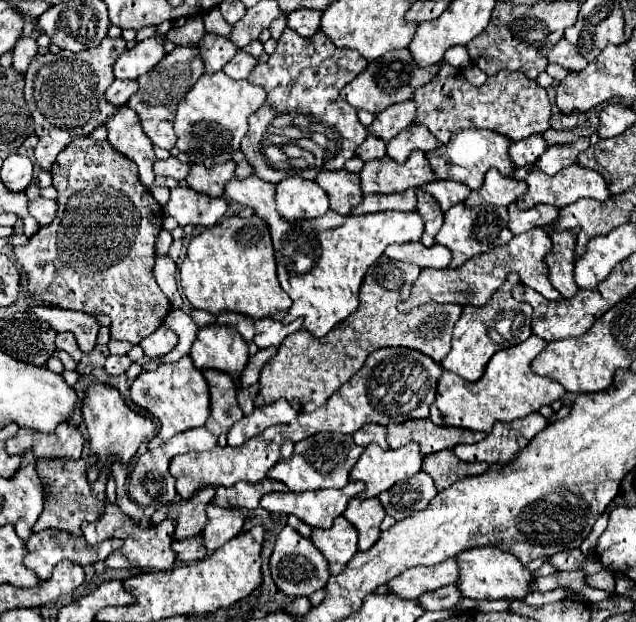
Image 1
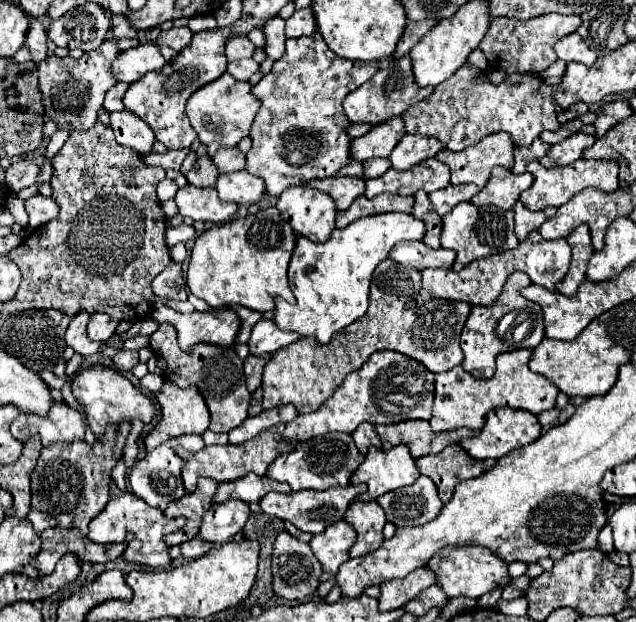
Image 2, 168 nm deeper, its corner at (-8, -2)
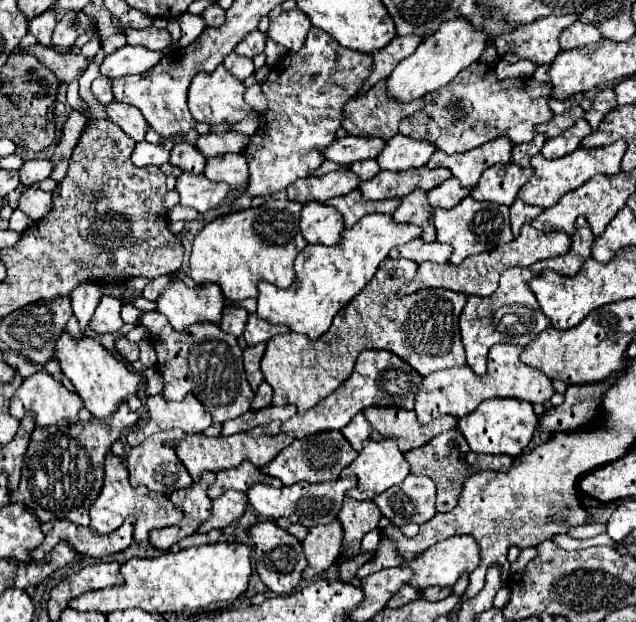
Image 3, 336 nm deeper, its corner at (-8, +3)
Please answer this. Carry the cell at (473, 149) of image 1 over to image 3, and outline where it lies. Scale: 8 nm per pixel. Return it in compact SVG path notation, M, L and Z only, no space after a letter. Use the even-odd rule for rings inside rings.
M501 136L465 154L441 154L441 150L437 150L429 158L427 166L429 168L439 168L439 166L449 168L453 176L461 182L463 188L475 188L485 168L493 164L507 164L511 160L511 148L513 144L509 142L509 138Z

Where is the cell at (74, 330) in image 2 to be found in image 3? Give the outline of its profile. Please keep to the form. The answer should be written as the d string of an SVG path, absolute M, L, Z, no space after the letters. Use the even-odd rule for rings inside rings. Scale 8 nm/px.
M83 282L71 292L71 304L73 304L73 316L79 320L81 332L87 330L89 320L97 308L97 302L101 300L103 292L97 282Z

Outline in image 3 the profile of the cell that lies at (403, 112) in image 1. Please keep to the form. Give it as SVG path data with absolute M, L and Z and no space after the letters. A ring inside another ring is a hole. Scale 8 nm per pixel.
M345 136L325 148L325 158L337 164L353 164L353 162L377 158L377 154L381 154L385 144L387 142L383 138Z

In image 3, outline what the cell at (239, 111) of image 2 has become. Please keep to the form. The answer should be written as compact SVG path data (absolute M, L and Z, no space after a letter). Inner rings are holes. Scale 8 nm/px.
M217 66L217 70L213 74L197 74L191 80L189 100L187 100L189 110L195 118L195 122L205 122L209 126L223 124L223 122L237 124L251 112L251 106L243 100L245 90L247 88L243 86L243 82L239 78L233 78L233 74L229 74L229 70L225 70L225 66Z

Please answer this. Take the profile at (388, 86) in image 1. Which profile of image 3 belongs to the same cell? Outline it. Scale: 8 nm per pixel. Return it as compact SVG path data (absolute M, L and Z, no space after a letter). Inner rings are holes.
M387 80L379 82L377 86L371 86L365 94L355 94L345 106L343 106L343 128L349 134L355 136L379 136L383 140L391 140L397 134L399 122L413 112L421 110L423 100L417 98L413 102L397 102L387 94Z

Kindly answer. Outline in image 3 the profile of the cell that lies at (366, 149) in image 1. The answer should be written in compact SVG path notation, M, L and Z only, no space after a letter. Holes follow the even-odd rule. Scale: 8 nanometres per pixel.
M363 160L363 162L351 164L351 170L353 170L361 180L371 180L381 168L377 166L375 160Z

